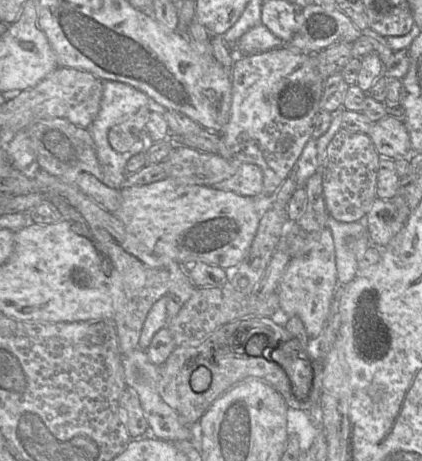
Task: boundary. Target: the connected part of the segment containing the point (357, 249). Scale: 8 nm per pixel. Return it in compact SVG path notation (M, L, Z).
M330 215L327 218L326 226L330 229L334 240L338 285L347 285L357 275L356 260L371 245L367 227L364 221L340 222Z

